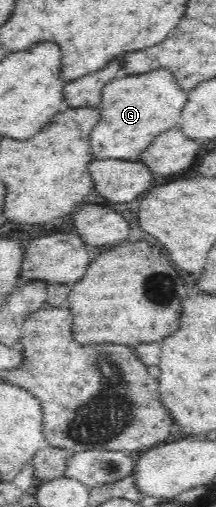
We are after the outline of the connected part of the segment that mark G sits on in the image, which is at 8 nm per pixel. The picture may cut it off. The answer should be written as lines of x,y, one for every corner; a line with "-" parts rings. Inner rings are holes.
165,68
142,75
119,75
102,90
99,119
90,136
94,160
138,161
157,136
180,126
186,101
187,94
176,87

